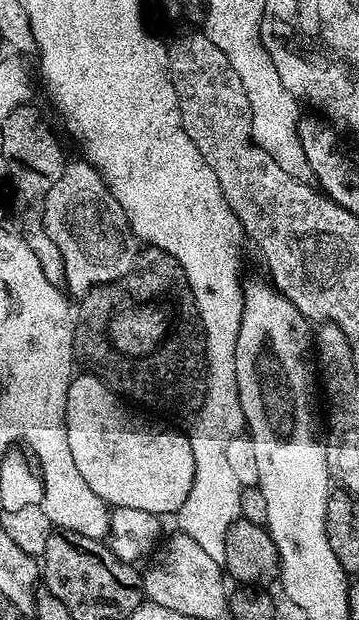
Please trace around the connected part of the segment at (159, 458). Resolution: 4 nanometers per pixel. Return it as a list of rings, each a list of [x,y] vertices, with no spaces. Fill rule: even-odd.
[[[77,373],[66,392],[64,413],[70,456],[78,464],[78,472],[82,472],[82,480],[109,507],[142,508],[142,512],[157,516],[175,515],[186,504],[190,484],[194,484],[190,440],[183,429],[159,426],[131,408],[101,378]]]

